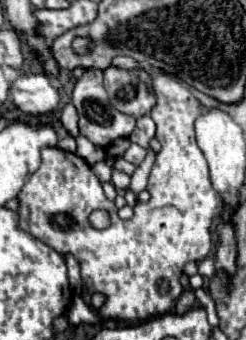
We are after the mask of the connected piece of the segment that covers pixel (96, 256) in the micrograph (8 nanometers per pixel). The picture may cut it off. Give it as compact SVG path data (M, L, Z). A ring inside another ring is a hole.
M152 71L152 89L156 95L156 105L152 109L152 119L156 123L156 139L162 145L162 151L156 155L156 163L152 167L152 173L148 177L146 191L150 193L150 199L146 203L138 203L134 207L134 217L124 221L118 217L116 205L106 199L102 191L102 183L92 173L90 165L80 159L74 153L62 151L58 147L42 149L42 165L40 169L28 179L28 183L22 187L18 199L20 199L20 227L40 239L42 243L56 249L60 255L72 253L78 263L82 261L82 281L88 289L88 293L102 293L106 295L104 305L98 309L100 317L114 319L114 321L144 321L150 317L158 317L162 313L168 313L176 299L182 293L180 275L188 261L202 261L210 249L212 249L212 225L214 217L220 211L220 197L216 189L210 183L210 171L204 153L200 151L196 137L194 137L194 119L202 113L198 101L190 93L186 85L182 85L180 79L174 75ZM94 209L104 209L110 213L112 225L108 229L94 229L88 223L88 215ZM158 279L170 281L170 291L166 295L158 293Z

